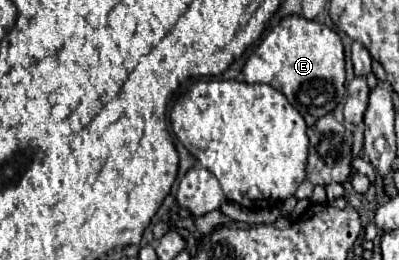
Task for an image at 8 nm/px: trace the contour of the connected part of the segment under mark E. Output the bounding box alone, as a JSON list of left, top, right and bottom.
[242,16,346,118]

